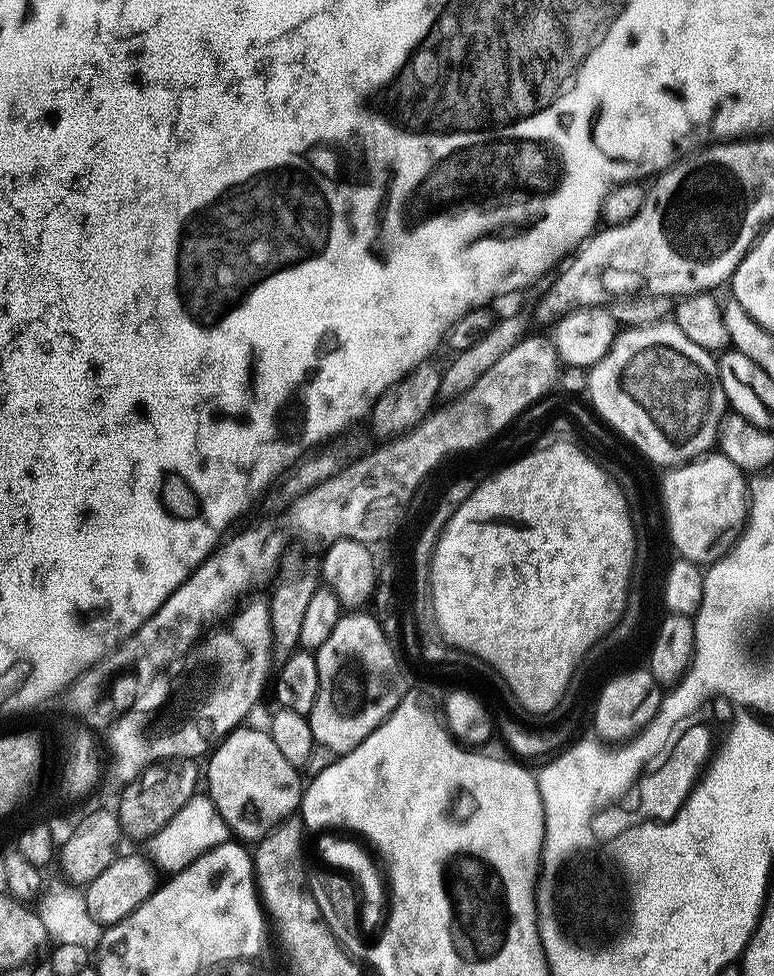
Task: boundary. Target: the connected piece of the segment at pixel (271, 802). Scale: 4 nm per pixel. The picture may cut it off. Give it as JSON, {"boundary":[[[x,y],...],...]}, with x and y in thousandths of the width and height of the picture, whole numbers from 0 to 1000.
{"boundary":[[[311,744],[296,750],[267,776],[267,815],[273,816],[282,834],[295,843],[296,853],[311,862],[335,863],[353,852],[371,836],[386,829],[390,799],[384,784],[370,781],[345,749]]]}

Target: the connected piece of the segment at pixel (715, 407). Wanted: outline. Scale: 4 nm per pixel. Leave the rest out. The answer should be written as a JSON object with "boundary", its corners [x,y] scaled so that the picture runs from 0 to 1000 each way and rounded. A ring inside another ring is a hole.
{"boundary":[[[871,330],[807,335],[780,365],[786,369],[814,369],[801,383],[801,398],[814,410],[824,412],[827,420],[842,430],[866,459],[891,455],[891,451],[904,447],[907,436],[910,441],[917,441],[917,428],[929,426],[933,429],[942,421],[925,375],[926,366],[902,355],[902,350],[891,350]],[[840,352],[853,352],[853,369],[814,369],[819,363],[824,363],[824,367],[832,365],[827,359],[835,359]]]}

